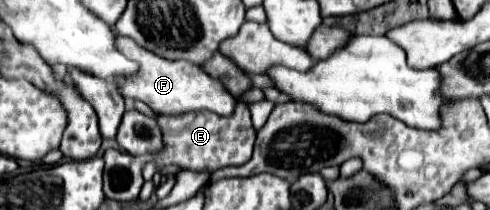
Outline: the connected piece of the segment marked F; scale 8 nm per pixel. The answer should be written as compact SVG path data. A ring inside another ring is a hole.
M117 37L117 45L119 51L123 51L123 55L139 63L139 73L135 75L135 79L119 79L119 91L123 97L143 101L159 115L185 115L189 111L213 111L223 117L233 115L237 99L225 89L225 85L219 79L207 75L203 67L187 61L161 59L155 53L135 45L129 37Z

